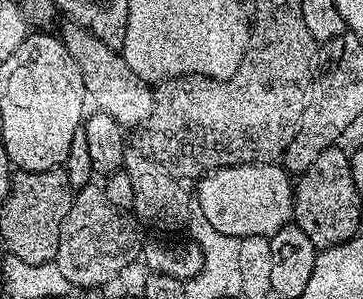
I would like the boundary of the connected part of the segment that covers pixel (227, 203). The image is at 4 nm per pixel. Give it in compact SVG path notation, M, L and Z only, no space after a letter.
M240 164L218 167L204 175L199 181L197 206L211 226L221 233L241 239L247 236L270 237L278 231L275 214L263 214L258 208L265 204L267 188L252 188L252 185L264 183L266 173L273 173L275 165Z

